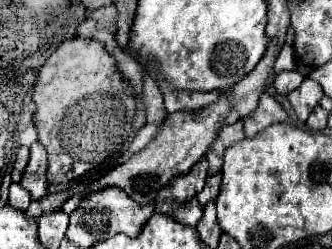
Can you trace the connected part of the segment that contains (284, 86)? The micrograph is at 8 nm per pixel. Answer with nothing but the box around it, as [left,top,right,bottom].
[275,71,303,95]

